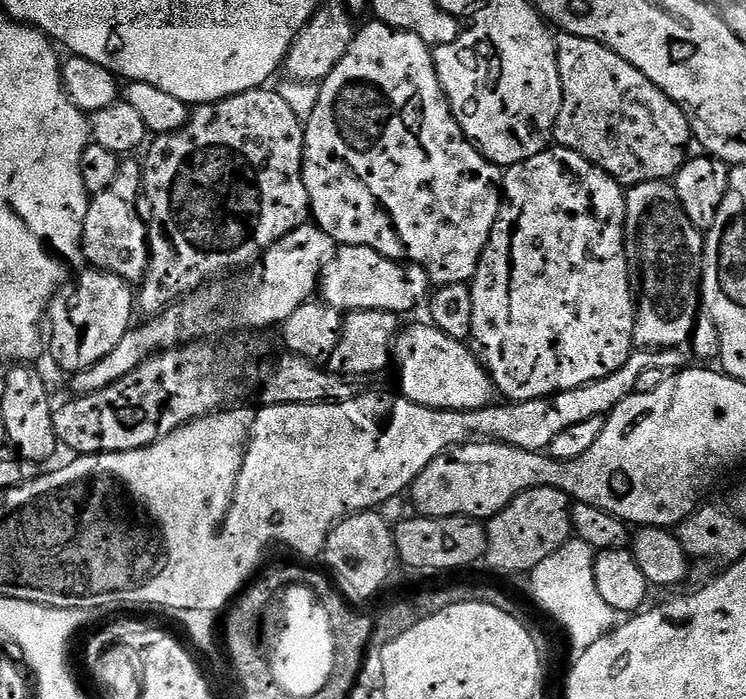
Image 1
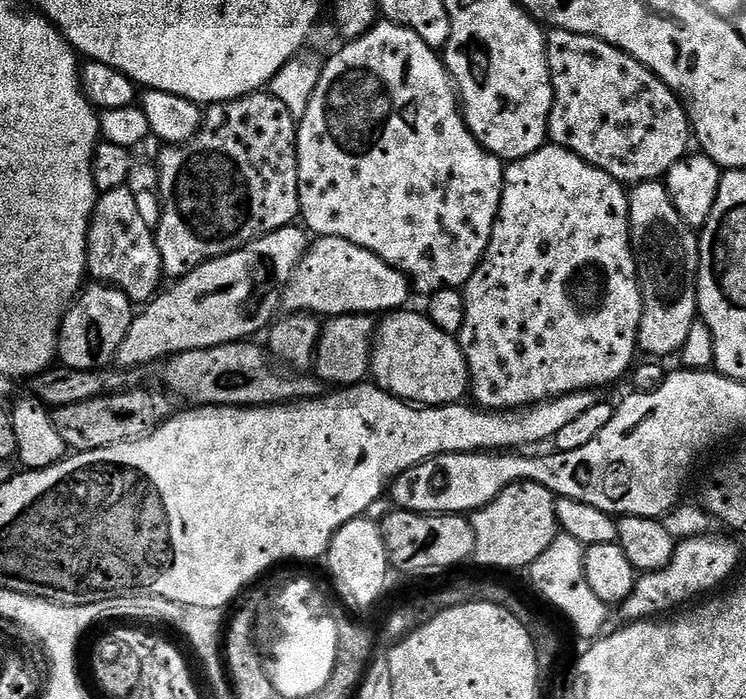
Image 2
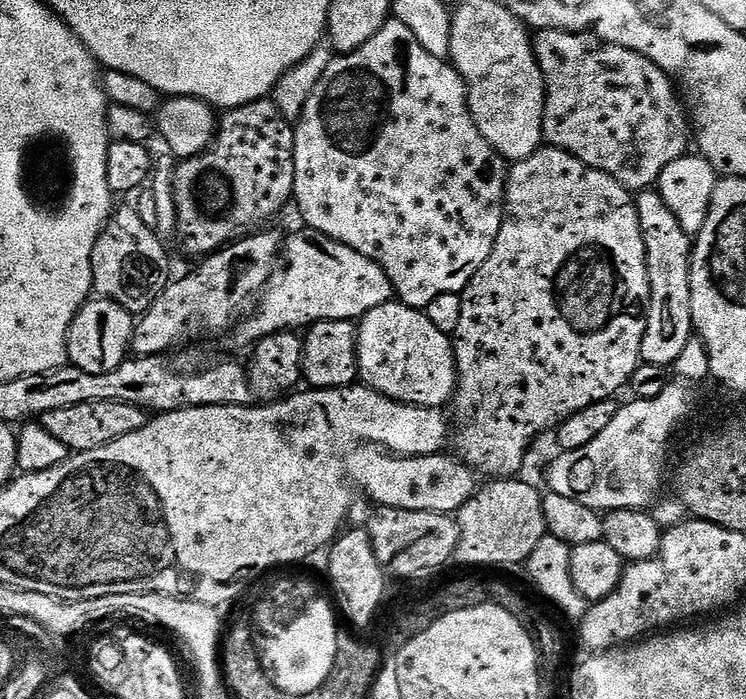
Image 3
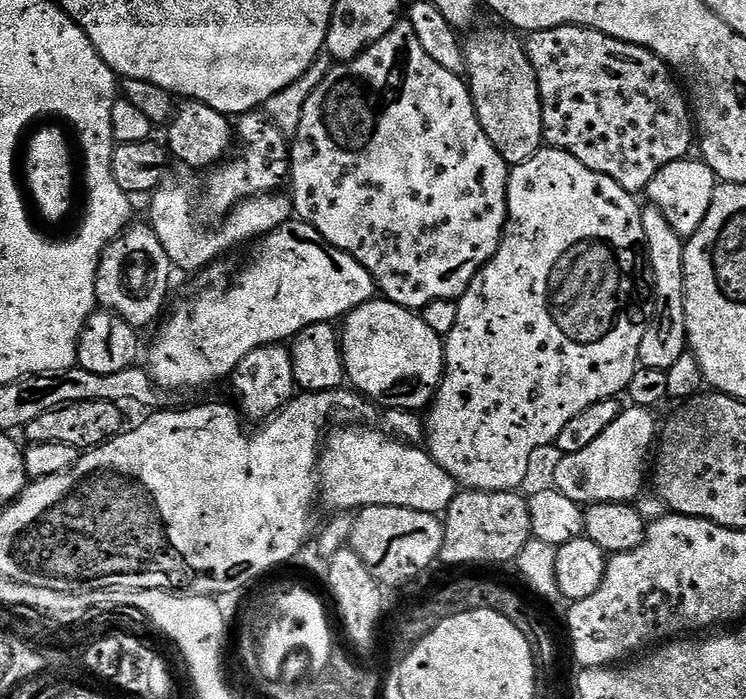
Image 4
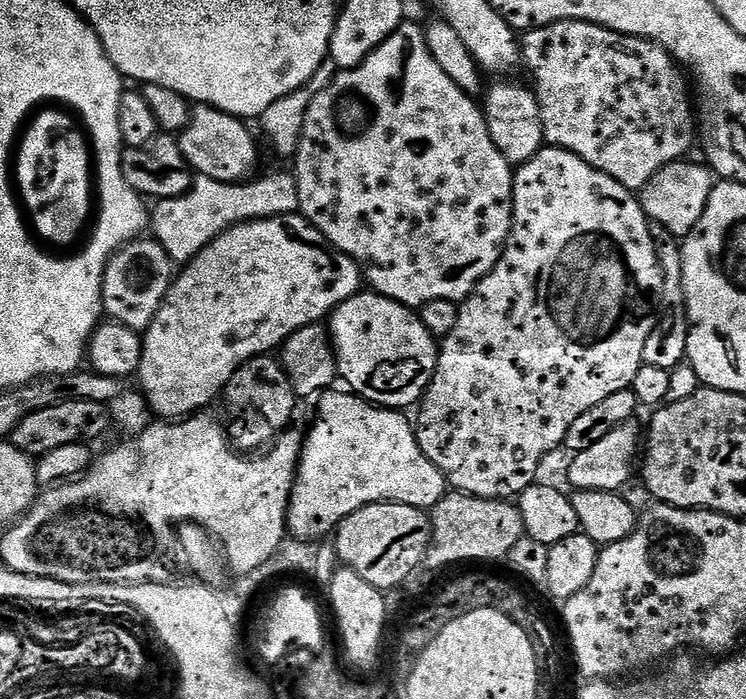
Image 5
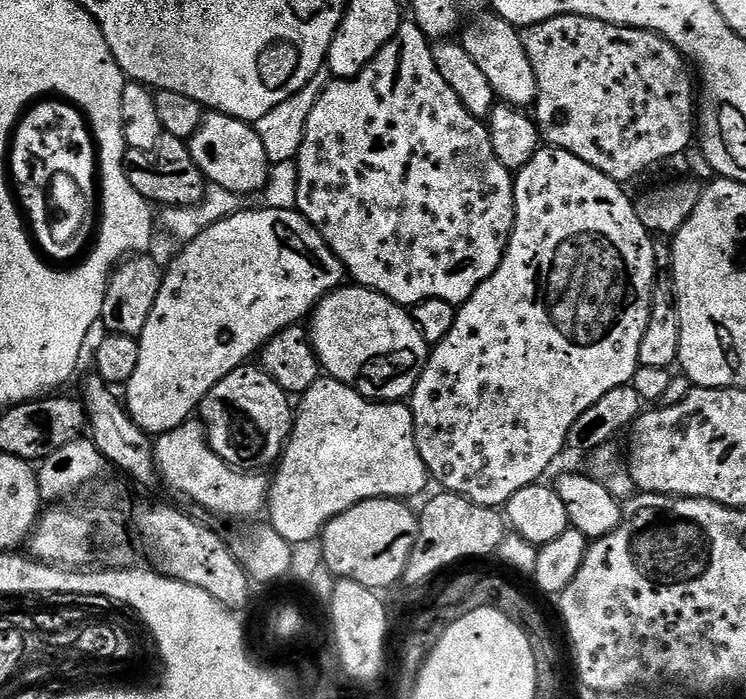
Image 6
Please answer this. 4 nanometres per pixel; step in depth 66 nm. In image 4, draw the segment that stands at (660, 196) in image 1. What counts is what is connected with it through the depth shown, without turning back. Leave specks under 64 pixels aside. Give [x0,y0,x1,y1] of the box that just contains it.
[640,206,688,368]

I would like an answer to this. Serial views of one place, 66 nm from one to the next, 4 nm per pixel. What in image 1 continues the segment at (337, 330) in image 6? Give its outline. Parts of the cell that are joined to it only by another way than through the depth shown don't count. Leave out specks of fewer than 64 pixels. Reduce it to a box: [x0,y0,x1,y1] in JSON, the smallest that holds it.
[398,322,493,412]

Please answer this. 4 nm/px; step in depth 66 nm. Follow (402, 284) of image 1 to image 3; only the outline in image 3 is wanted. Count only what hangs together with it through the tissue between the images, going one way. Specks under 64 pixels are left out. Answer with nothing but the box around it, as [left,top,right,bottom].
[234,230,393,350]

